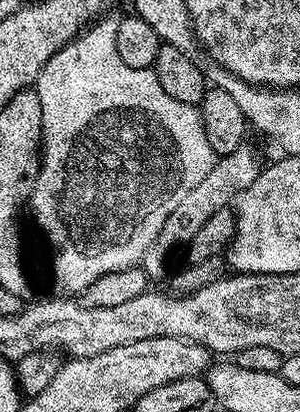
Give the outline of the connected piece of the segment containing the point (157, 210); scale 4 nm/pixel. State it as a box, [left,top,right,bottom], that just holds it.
[29,17,217,296]

